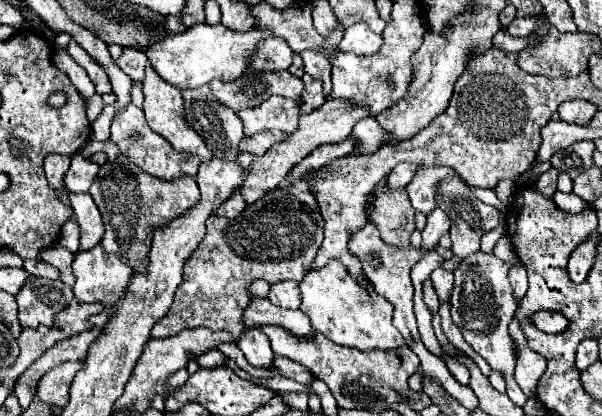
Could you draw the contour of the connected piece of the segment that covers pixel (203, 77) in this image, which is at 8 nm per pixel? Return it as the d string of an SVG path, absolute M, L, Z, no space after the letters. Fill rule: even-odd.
M197 25L189 27L185 33L167 35L163 39L151 39L149 47L143 51L155 69L155 73L165 79L167 83L175 85L177 89L197 89L213 79L219 79L223 83L235 81L243 75L243 69L255 51L255 45L263 39L271 37L265 31L247 31L245 35L237 35L229 31L227 27L219 25Z

